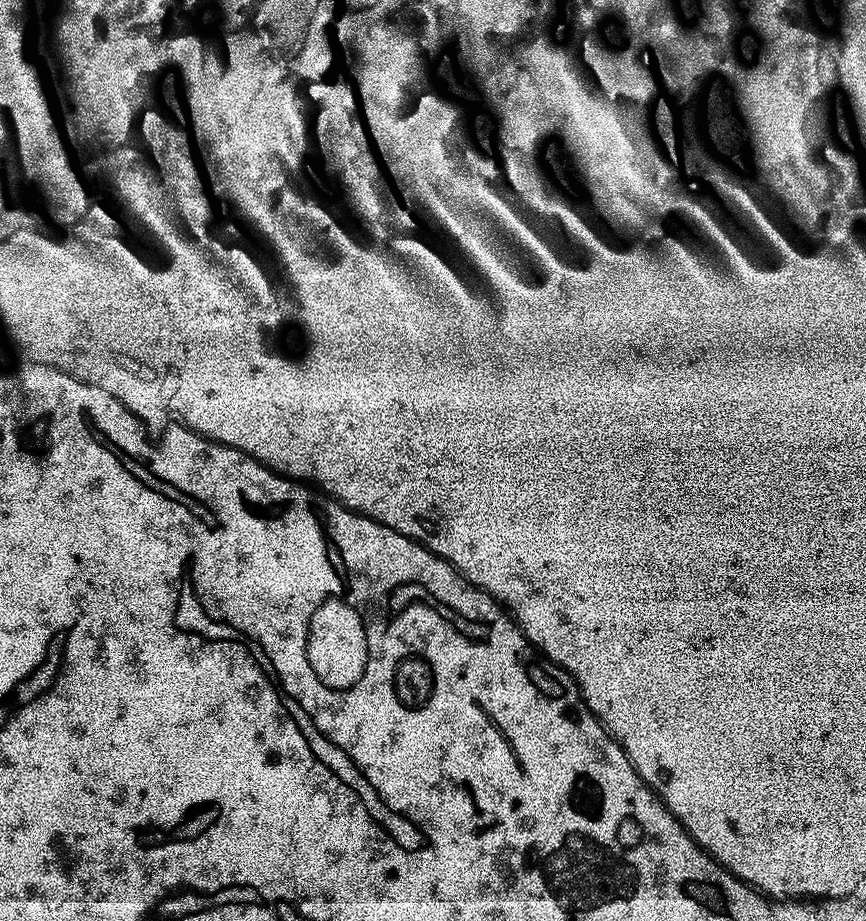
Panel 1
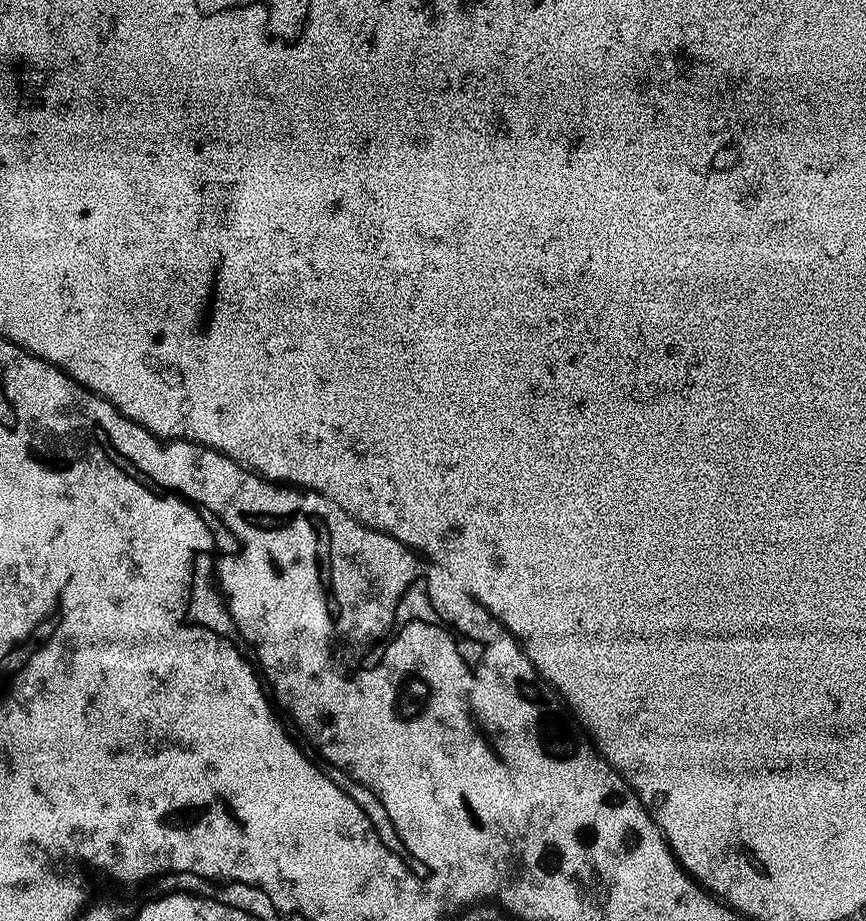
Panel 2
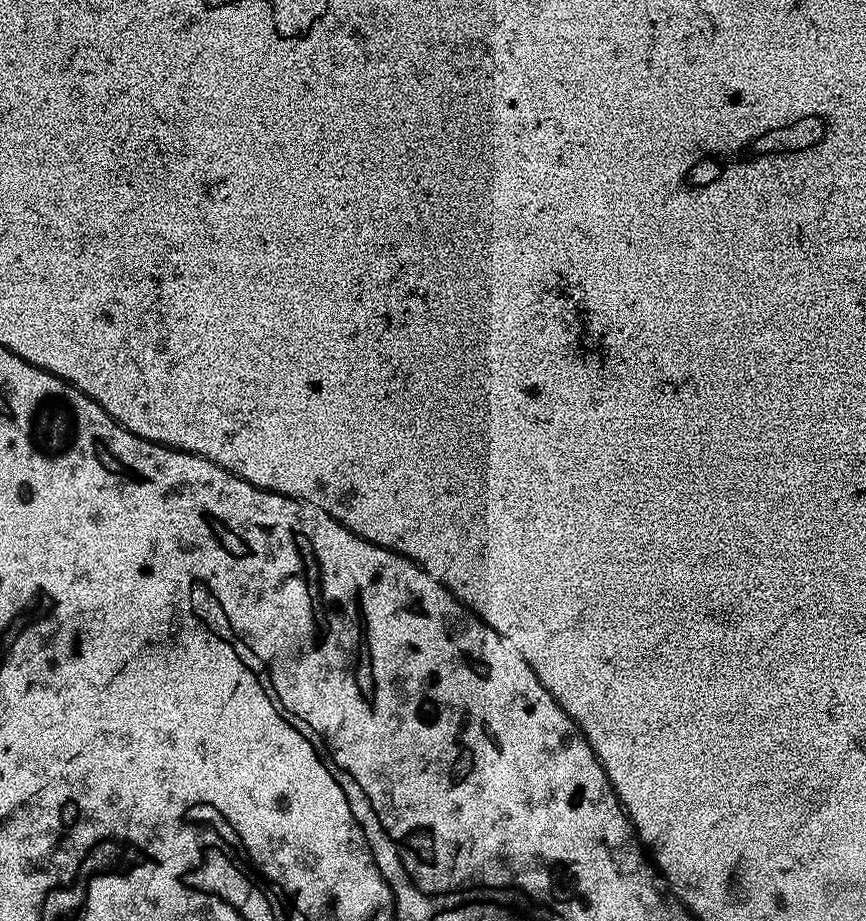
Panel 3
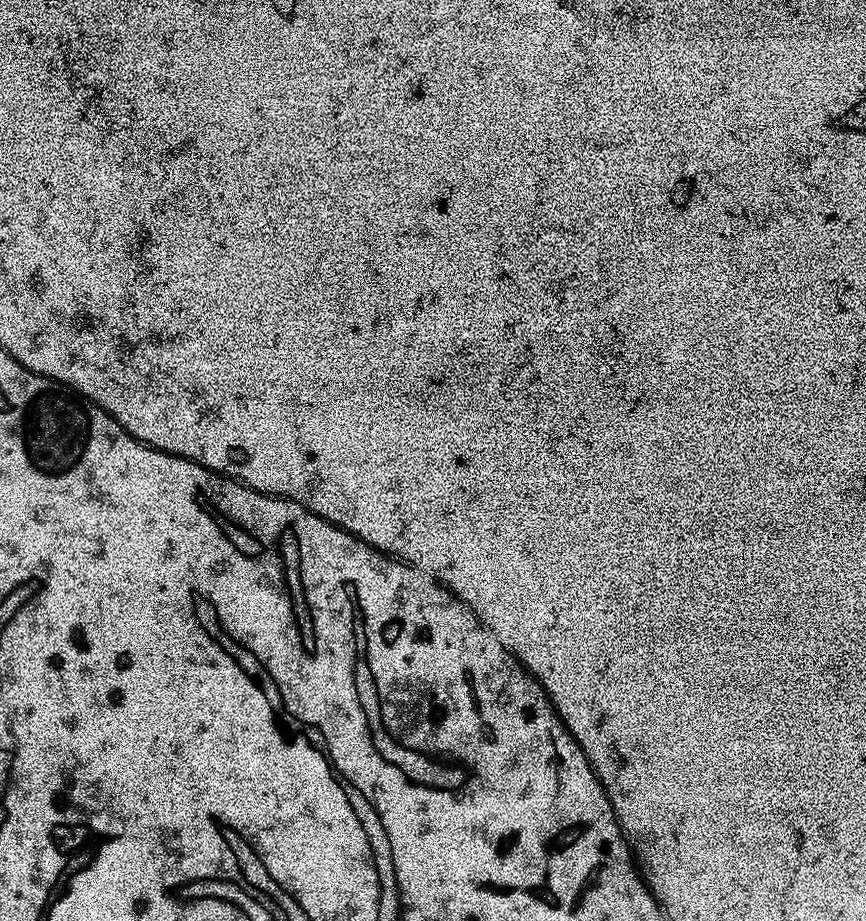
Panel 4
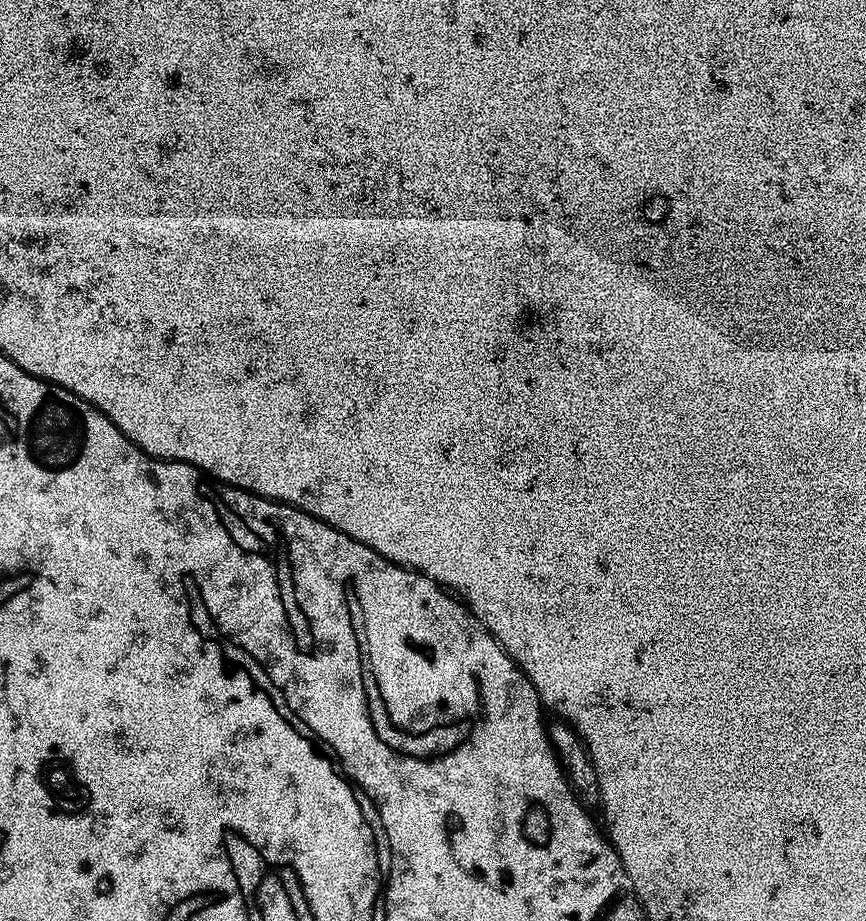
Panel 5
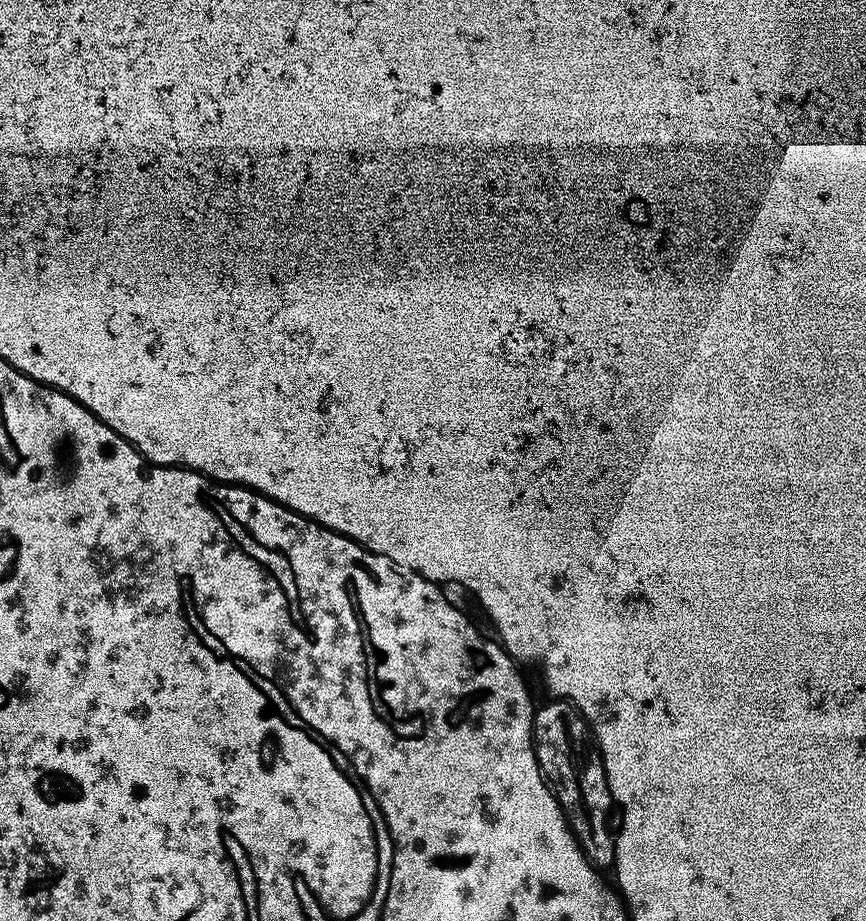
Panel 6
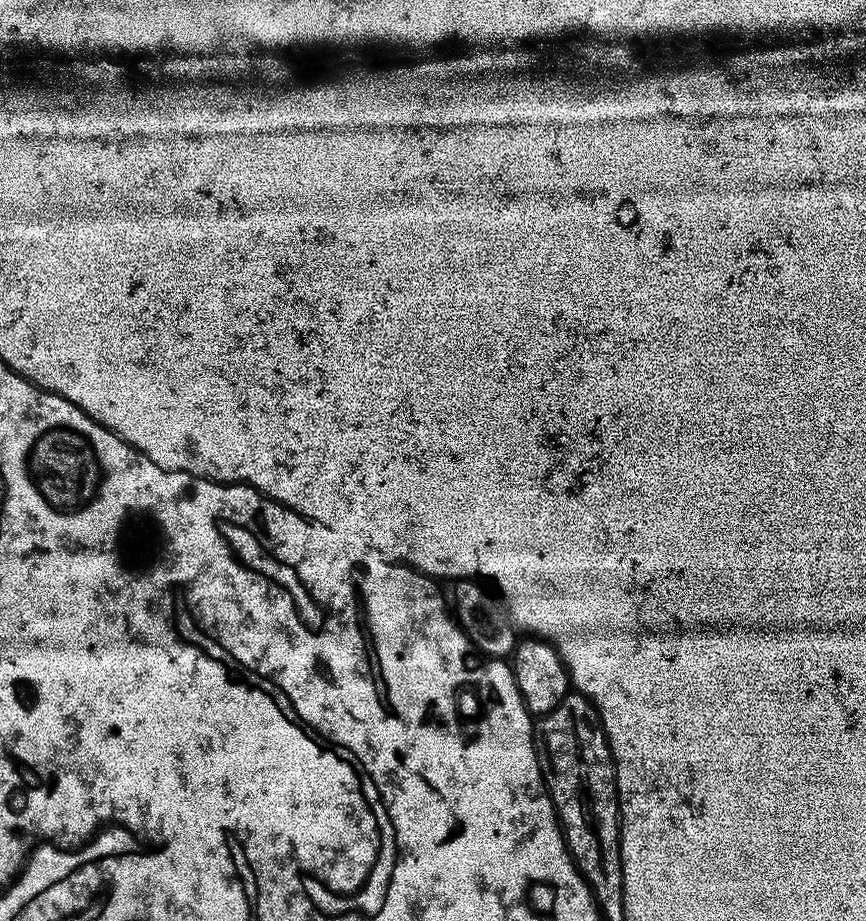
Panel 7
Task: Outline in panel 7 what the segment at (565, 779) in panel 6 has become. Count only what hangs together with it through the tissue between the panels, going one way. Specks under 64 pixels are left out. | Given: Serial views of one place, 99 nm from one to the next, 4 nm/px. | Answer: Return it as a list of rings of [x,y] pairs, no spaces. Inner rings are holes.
[[[567,703],[559,704],[545,716],[539,717],[532,729],[532,741],[542,782],[556,808],[560,827],[564,833],[564,842],[568,845],[568,852],[572,855],[572,861],[576,863],[576,869],[581,875],[586,876],[592,869],[599,867],[601,843],[598,842],[598,834],[595,833],[594,824],[590,822],[589,809],[586,807],[583,766],[575,737],[576,712],[568,707]]]

